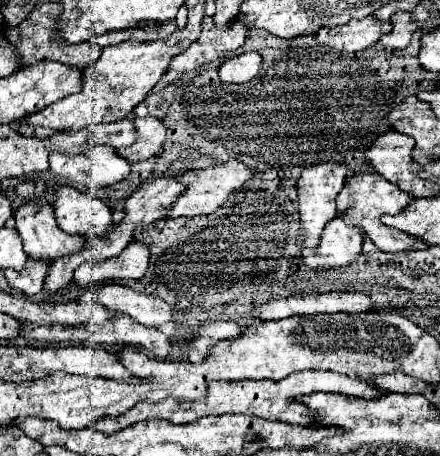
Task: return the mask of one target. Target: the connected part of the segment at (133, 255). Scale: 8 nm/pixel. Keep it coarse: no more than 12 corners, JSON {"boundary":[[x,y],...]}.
{"boundary":[[132,241],[112,259],[80,265],[74,281],[96,287],[142,279],[148,245]]}

